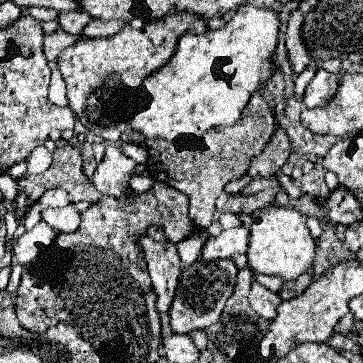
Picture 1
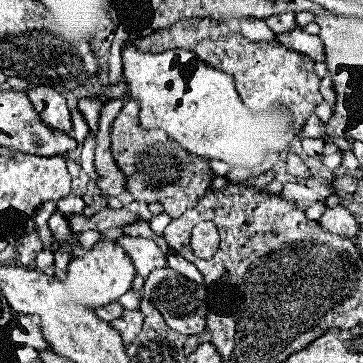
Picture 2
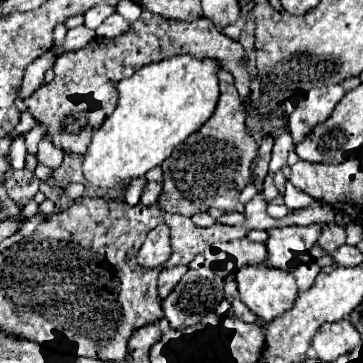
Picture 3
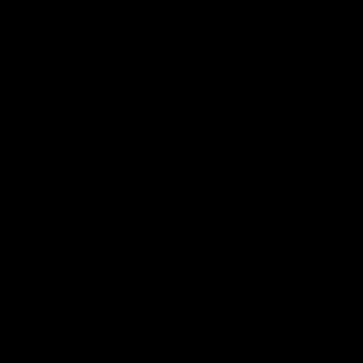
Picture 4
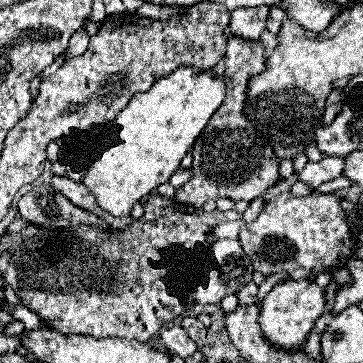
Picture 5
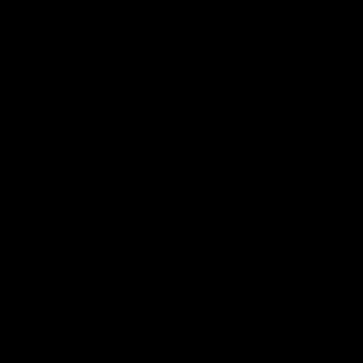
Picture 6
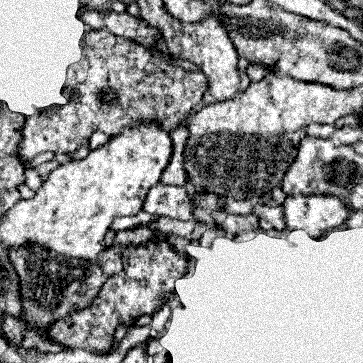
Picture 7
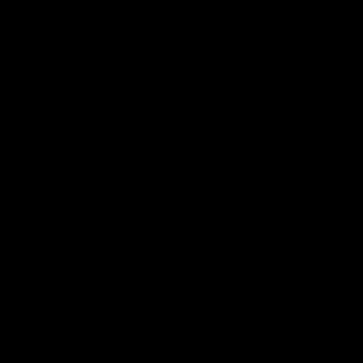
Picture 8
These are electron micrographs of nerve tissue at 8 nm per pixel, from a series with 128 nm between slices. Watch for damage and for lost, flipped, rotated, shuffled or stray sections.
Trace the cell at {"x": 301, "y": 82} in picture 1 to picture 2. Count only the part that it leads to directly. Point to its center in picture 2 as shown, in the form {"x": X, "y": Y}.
{"x": 80, "y": 132}

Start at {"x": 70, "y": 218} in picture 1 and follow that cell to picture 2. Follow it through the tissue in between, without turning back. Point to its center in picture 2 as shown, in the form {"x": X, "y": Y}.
{"x": 338, "y": 220}

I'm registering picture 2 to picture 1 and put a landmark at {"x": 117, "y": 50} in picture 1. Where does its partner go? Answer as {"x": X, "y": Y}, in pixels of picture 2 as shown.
{"x": 257, "y": 55}

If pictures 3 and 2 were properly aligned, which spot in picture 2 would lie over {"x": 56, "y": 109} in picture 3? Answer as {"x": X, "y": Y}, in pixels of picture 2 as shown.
{"x": 306, "y": 109}

